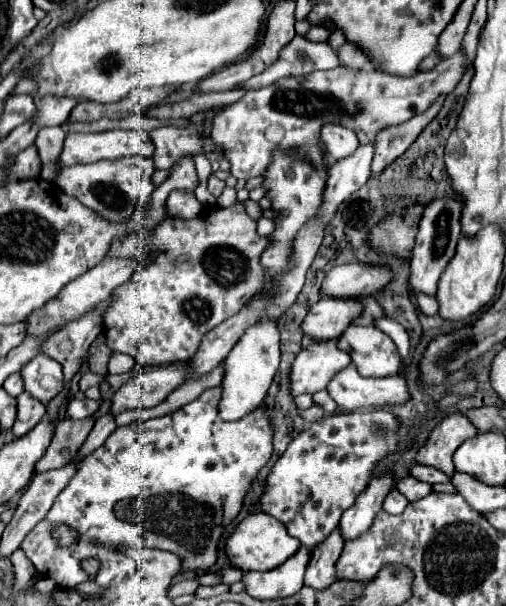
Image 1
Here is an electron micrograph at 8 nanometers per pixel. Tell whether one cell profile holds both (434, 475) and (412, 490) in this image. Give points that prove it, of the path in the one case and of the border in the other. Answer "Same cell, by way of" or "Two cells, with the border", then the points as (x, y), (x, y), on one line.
Two cells, with the border (409, 475), (413, 476), (413, 478), (416, 478), (417, 480), (421, 480), (421, 482), (426, 482), (427, 484), (431, 485)

